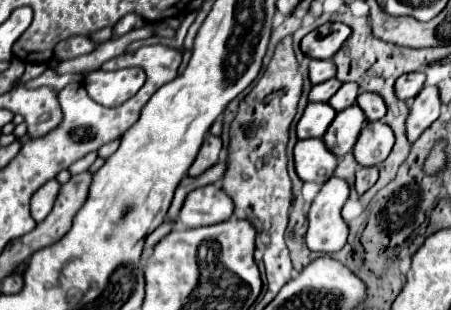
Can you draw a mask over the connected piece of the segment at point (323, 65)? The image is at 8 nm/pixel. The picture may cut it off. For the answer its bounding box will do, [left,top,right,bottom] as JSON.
[309,59,337,85]

